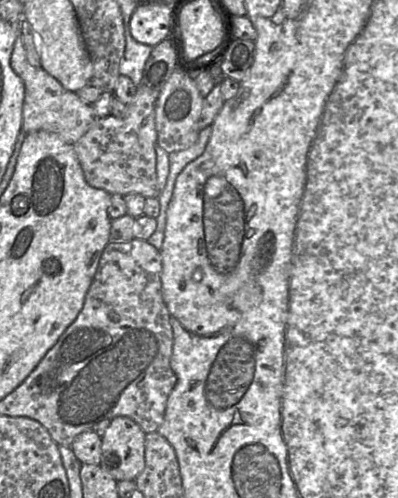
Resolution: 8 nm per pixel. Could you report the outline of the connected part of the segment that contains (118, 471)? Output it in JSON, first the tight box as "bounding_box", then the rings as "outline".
{"bounding_box":[100,418,145,481],"outline":[[[112,418],[101,437],[100,466],[116,481],[135,480],[145,467],[145,435],[131,418]]]}

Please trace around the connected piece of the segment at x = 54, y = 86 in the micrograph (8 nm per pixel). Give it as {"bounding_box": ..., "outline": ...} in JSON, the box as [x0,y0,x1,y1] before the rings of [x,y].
{"bounding_box":[10,21,101,145],"outline":[[[20,21],[18,24],[12,25],[16,26],[17,37],[11,54],[10,64],[25,85],[22,130],[26,133],[45,130],[58,135],[63,141],[73,145],[90,129],[96,118],[101,117],[96,117],[92,105],[85,103],[75,92],[66,90],[58,80],[47,73],[42,67],[36,67],[30,64],[22,41]]]}

